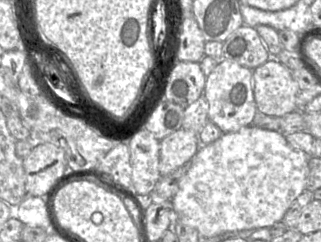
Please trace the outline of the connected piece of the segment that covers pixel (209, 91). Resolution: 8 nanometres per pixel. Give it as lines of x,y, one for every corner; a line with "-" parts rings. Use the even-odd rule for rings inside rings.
221,59
206,77
203,95
208,102
208,120
223,133
235,132
252,125
258,112
253,91
253,70
228,59

